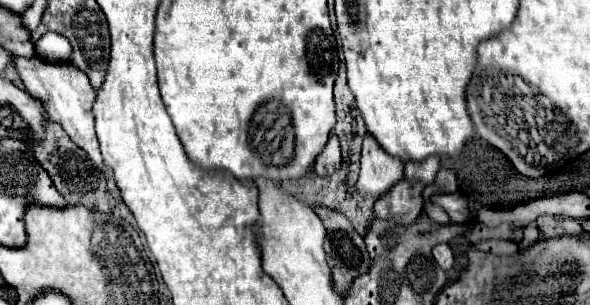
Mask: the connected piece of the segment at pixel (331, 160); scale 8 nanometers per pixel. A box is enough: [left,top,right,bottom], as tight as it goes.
[313,135,341,177]

